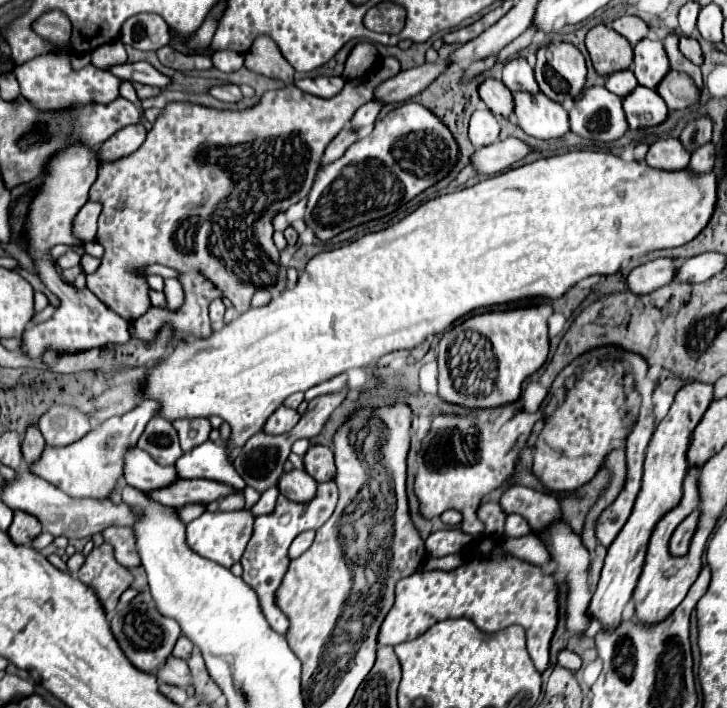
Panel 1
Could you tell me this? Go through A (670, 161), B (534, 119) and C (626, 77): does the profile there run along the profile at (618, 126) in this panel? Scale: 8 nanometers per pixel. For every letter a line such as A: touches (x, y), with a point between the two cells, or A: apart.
A: apart
B: touches (568, 121)
C: touches (612, 92)

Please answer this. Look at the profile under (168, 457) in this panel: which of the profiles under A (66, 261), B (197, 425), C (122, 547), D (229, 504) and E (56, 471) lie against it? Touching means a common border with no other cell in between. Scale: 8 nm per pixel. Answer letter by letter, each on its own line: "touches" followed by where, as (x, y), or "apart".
A: apart
B: touches (178, 436)
C: apart
D: apart
E: touches (144, 429)

